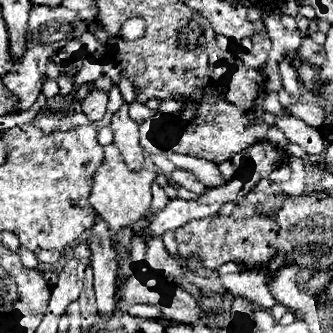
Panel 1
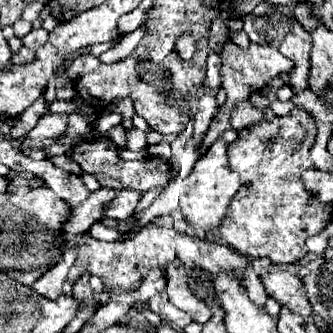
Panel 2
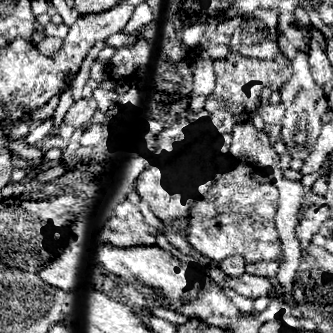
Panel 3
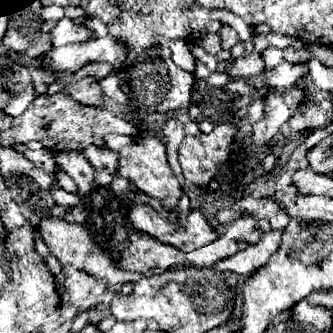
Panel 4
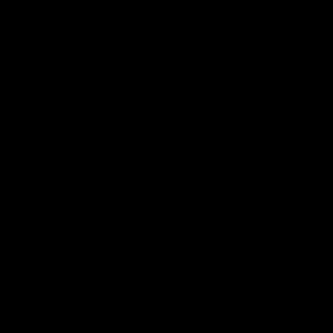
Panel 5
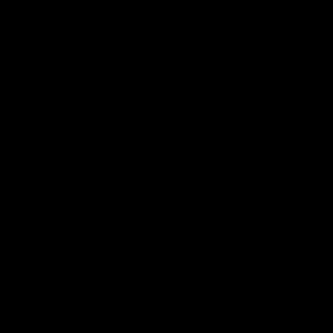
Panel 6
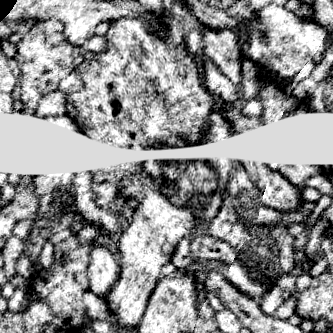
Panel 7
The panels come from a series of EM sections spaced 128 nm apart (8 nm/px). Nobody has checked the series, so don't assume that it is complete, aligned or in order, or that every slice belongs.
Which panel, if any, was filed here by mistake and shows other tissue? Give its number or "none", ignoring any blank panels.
none

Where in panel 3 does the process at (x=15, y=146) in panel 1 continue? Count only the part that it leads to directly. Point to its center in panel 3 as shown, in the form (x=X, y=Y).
(x=234, y=218)

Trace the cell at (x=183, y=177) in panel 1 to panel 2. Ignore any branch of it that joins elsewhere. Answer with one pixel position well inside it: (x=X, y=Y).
(x=122, y=209)

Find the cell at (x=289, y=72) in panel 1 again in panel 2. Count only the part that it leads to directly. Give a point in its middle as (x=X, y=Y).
(x=27, y=122)

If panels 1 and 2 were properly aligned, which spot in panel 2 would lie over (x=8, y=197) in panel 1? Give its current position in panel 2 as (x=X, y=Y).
(x=310, y=203)

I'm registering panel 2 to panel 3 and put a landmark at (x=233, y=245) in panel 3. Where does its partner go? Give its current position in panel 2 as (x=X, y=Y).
(x=252, y=240)

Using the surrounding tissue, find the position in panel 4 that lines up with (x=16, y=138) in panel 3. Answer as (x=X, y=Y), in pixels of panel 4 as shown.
(x=319, y=55)

